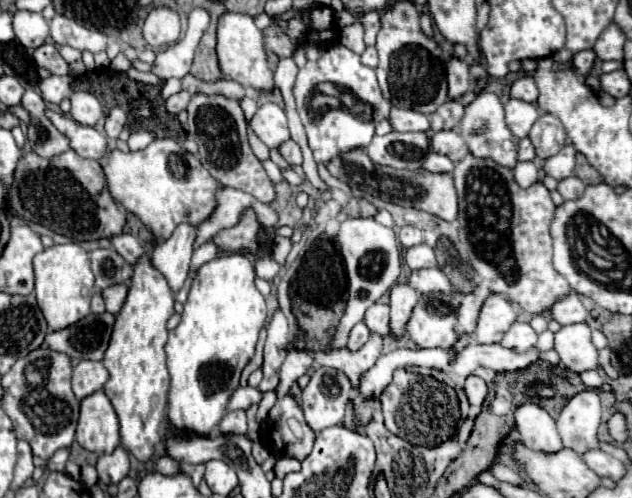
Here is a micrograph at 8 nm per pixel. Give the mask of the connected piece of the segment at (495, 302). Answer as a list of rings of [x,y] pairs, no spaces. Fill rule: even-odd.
[[[493,294],[481,308],[475,340],[479,344],[501,342],[501,338],[515,320],[517,320],[517,306],[505,294]]]

